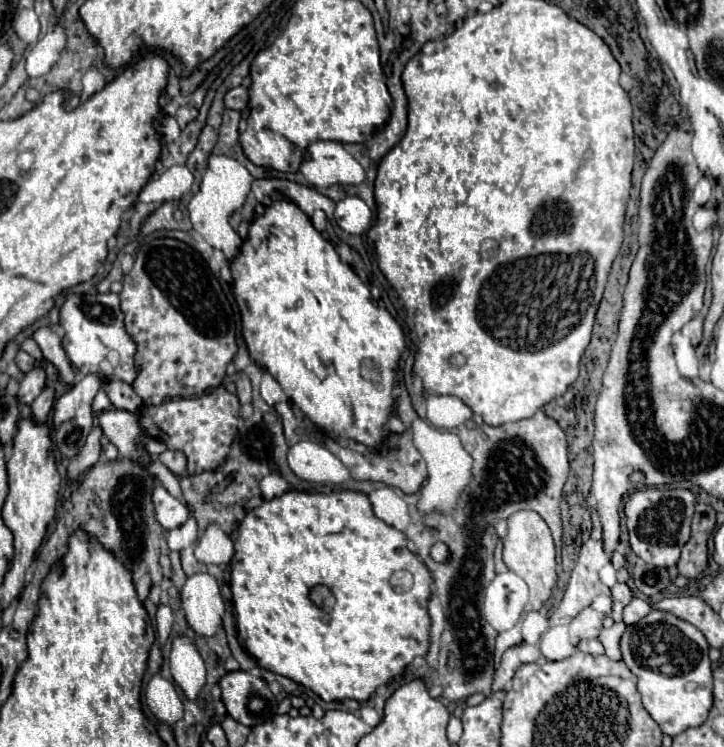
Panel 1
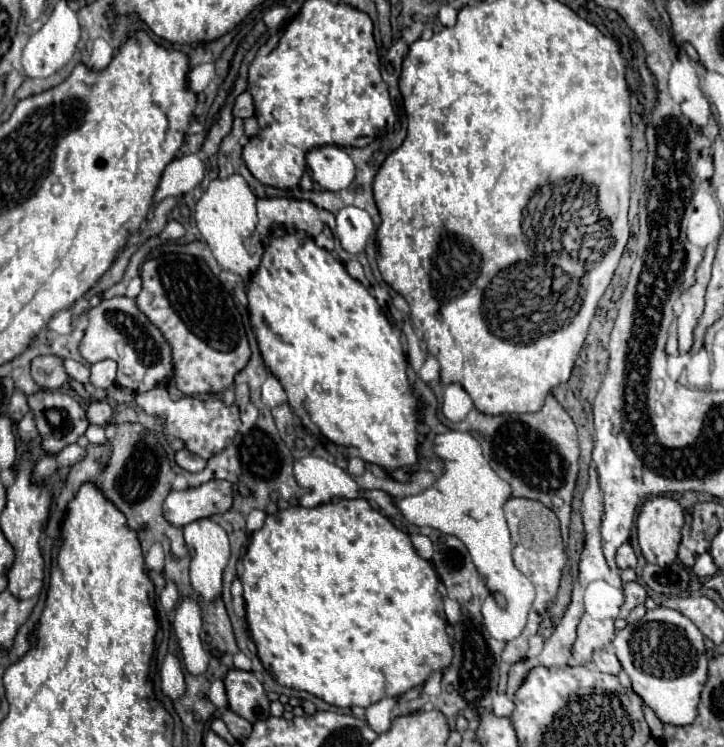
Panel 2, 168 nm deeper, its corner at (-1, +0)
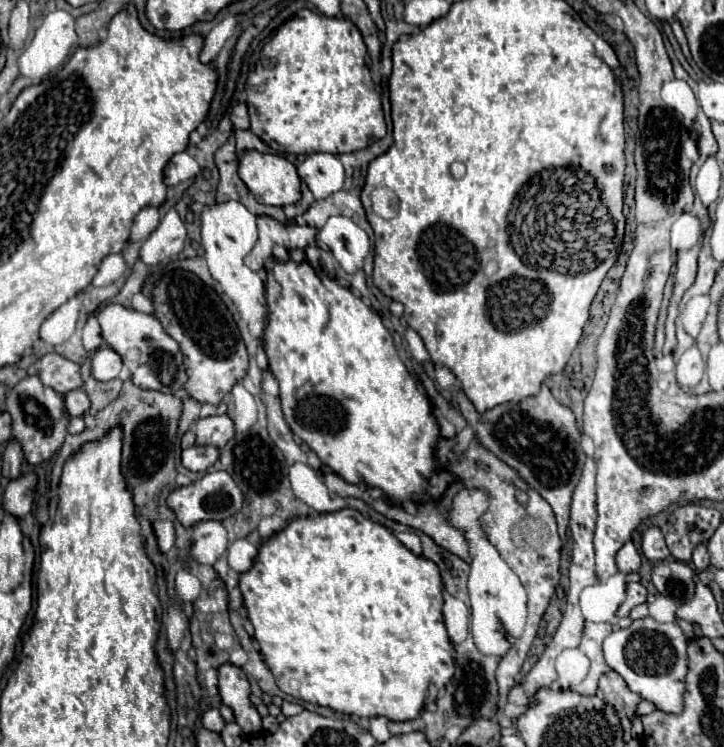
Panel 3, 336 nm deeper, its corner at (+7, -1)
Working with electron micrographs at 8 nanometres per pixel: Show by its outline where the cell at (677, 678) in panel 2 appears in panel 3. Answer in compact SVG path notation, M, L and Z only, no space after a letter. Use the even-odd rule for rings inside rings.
M651 616L633 620L625 630L613 630L603 642L605 660L611 670L615 670L643 700L649 700L657 710L667 714L681 714L685 676L689 672L687 658L687 636L677 622L659 624Z

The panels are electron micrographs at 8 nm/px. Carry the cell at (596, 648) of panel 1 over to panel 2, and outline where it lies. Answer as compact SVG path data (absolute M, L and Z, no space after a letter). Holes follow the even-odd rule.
M597 651L593 655L593 663L599 671L609 673L609 675L617 675L621 671L621 663L617 661L615 653L609 653L609 651Z

